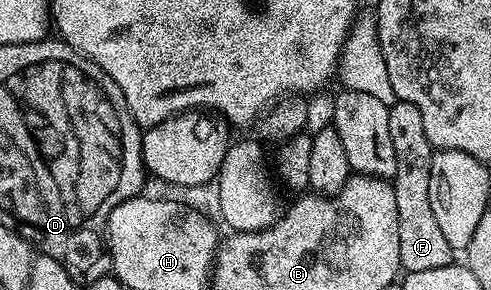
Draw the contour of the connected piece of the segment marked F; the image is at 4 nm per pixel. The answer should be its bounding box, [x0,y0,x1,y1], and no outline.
[387,100,455,273]

